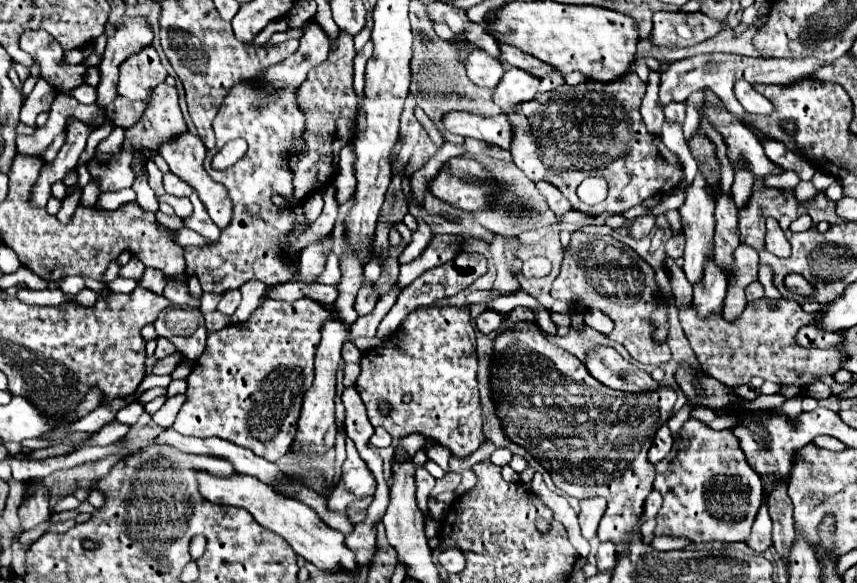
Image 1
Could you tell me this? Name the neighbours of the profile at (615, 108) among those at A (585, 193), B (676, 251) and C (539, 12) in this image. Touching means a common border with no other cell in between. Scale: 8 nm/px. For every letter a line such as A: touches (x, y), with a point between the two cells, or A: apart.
A: touches (592, 176)
B: apart
C: touches (621, 76)

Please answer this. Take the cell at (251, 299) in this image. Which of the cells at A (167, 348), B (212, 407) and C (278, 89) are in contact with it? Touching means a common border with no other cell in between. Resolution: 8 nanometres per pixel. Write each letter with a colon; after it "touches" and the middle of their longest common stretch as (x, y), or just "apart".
A: apart
B: touches (249, 313)
C: touches (253, 279)

